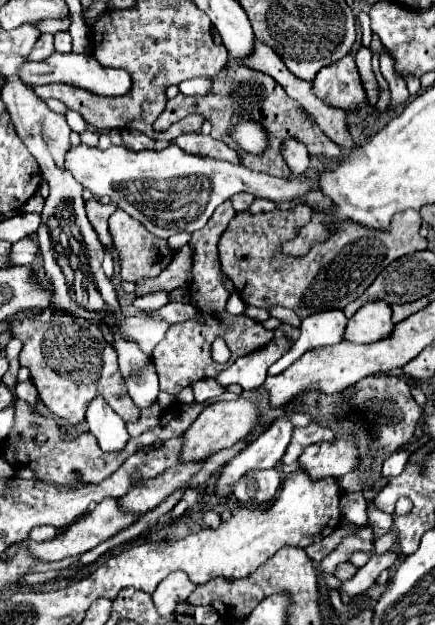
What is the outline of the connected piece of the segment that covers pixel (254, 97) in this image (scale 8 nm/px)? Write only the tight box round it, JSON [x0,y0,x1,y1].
[153,64,339,178]

